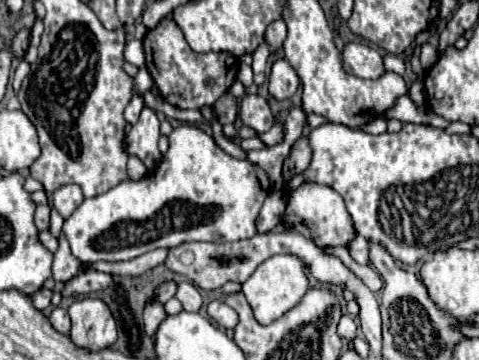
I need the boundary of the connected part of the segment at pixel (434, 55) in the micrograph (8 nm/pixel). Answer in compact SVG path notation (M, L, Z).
M430 43L422 45L422 51L420 51L420 63L422 63L422 69L428 71L428 69L436 63L436 59L438 59L438 51L436 51Z

